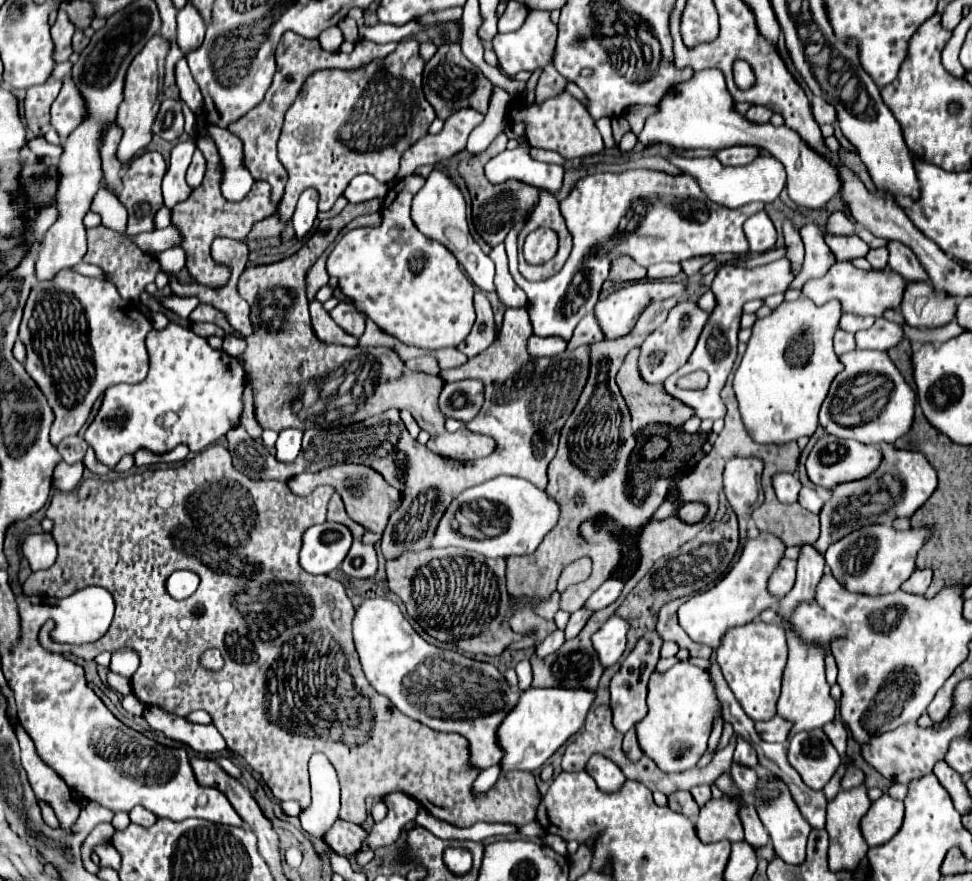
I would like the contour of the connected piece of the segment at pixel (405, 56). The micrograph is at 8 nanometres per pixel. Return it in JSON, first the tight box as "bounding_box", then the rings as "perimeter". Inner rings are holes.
{"bounding_box":[279,40,435,222],"perimeter":[[[405,40],[385,60],[373,60],[359,70],[315,70],[305,80],[295,102],[285,114],[285,124],[279,138],[279,160],[289,172],[285,194],[279,202],[283,222],[291,220],[299,194],[307,188],[315,188],[319,192],[321,212],[327,212],[357,174],[367,172],[383,184],[397,176],[401,154],[425,136],[435,120],[435,110],[425,100],[421,88],[423,66],[425,60],[419,56],[419,42]]]}

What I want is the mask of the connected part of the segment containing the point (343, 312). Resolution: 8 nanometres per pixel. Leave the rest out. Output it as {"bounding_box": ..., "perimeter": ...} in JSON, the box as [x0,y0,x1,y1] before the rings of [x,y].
{"bounding_box":[331,302,367,336],"perimeter":[[[341,302],[335,310],[331,310],[331,318],[349,334],[353,336],[361,336],[363,328],[365,328],[365,320],[367,316],[355,308],[355,304],[351,302]]]}

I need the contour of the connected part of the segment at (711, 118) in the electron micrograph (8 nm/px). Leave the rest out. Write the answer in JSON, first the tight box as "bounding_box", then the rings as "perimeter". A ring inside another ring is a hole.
{"bounding_box":[639,68,841,208],"perimeter":[[[717,68],[695,72],[687,82],[681,82],[671,88],[659,102],[657,112],[651,114],[645,122],[639,142],[651,144],[669,144],[675,148],[711,148],[721,150],[737,144],[759,146],[773,154],[787,170],[787,190],[789,198],[799,206],[823,208],[839,190],[841,178],[837,166],[825,158],[821,152],[813,150],[795,130],[789,126],[773,126],[771,122],[757,124],[745,118],[735,110],[735,102],[727,90],[723,72]]]}

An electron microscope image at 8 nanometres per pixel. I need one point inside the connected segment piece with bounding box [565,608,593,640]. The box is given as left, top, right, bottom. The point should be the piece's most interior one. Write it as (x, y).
(578, 619)

